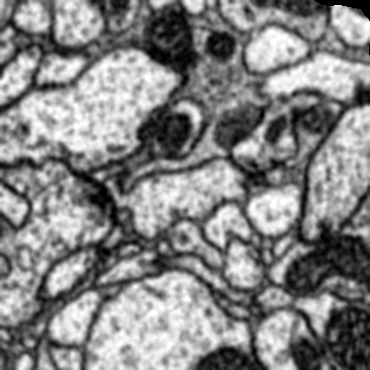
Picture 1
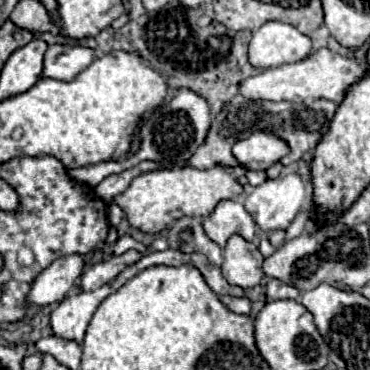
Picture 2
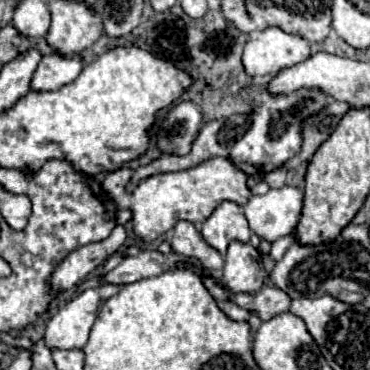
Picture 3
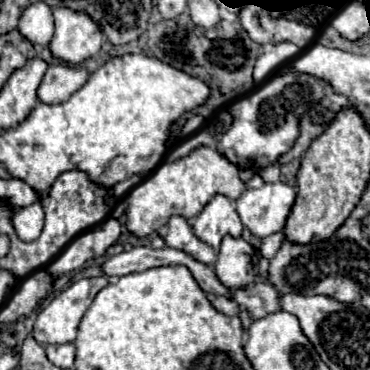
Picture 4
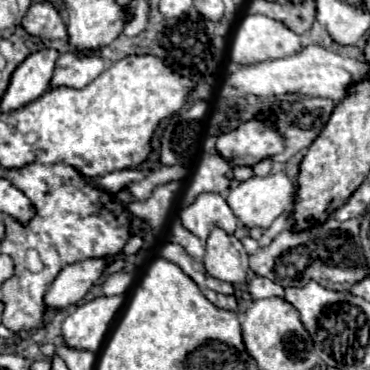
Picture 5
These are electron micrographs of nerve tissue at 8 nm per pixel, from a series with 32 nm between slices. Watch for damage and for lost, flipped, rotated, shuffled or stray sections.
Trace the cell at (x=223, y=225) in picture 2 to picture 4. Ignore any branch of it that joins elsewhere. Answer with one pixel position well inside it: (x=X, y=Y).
(x=220, y=219)

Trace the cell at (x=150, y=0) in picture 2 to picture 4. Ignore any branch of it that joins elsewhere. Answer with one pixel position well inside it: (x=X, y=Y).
(x=172, y=4)

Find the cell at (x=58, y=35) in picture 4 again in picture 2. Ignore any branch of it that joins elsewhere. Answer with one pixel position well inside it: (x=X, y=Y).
(x=85, y=10)

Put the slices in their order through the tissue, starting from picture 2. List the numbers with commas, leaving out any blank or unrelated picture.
2, 5, 1, 3, 4

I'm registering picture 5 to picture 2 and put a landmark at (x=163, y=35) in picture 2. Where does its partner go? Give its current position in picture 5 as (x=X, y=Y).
(x=180, y=42)

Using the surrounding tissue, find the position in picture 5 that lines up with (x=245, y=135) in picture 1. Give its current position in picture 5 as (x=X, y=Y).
(x=231, y=129)

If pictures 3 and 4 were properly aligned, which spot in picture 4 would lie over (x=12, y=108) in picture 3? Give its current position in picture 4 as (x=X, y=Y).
(x=24, y=119)

